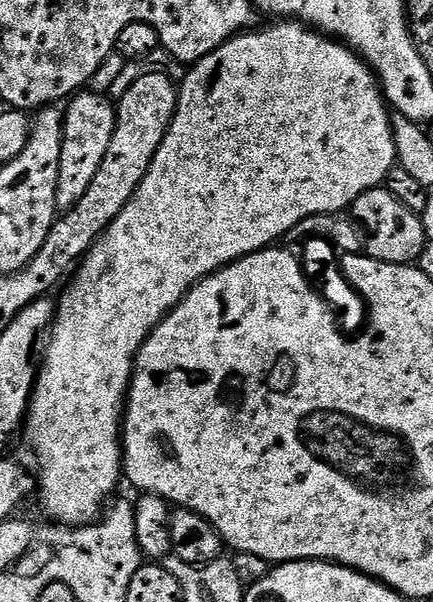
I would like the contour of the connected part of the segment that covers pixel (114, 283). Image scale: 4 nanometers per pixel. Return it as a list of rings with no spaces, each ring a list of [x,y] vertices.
[[[288,18],[272,23],[276,24],[269,28],[245,30],[240,35],[233,36],[231,40],[218,46],[218,50],[187,69],[188,77],[184,84],[182,80],[178,88],[172,125],[158,146],[158,154],[154,154],[154,162],[150,162],[150,170],[146,170],[146,178],[142,178],[138,190],[134,190],[134,198],[126,202],[122,214],[118,214],[118,218],[110,222],[104,235],[92,243],[92,248],[67,281],[68,289],[66,284],[59,293],[61,296],[56,304],[56,319],[50,329],[50,339],[42,352],[36,388],[32,391],[32,401],[28,403],[28,414],[22,429],[22,436],[28,439],[29,446],[40,459],[38,497],[40,496],[40,508],[48,515],[45,517],[49,521],[65,526],[83,526],[95,524],[101,519],[109,503],[108,495],[119,486],[120,480],[122,484],[122,417],[126,412],[126,397],[136,355],[146,338],[172,309],[180,305],[180,300],[186,293],[219,268],[283,241],[288,232],[307,216],[343,213],[363,192],[381,187],[387,181],[390,170],[397,167],[390,108],[383,91],[378,87],[376,74],[368,63],[357,52],[353,52],[349,45],[303,23],[293,22]]]

